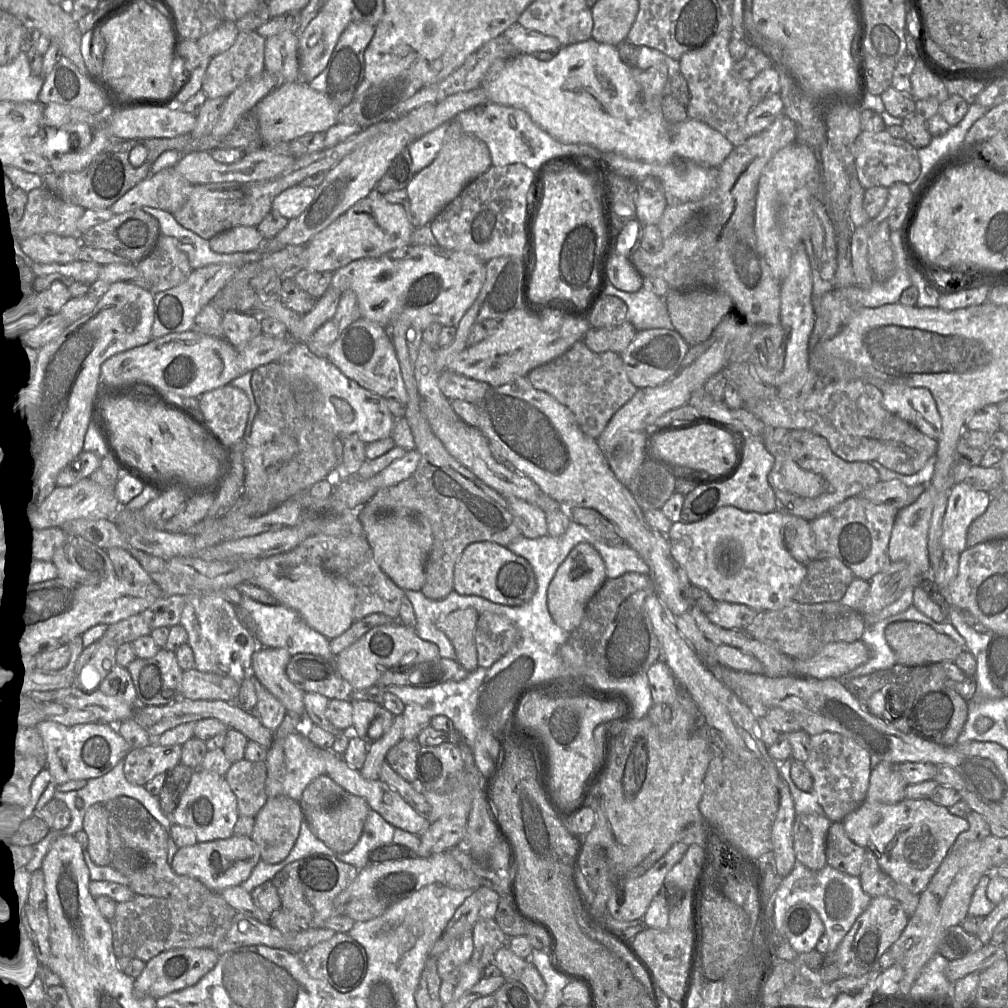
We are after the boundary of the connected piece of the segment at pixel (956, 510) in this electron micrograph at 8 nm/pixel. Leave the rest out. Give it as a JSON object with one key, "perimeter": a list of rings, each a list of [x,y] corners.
{"perimeter":[[[956,483],[952,486],[942,519],[940,543],[943,550],[961,554],[967,549],[968,528],[986,511],[990,500],[990,494],[967,484]]]}

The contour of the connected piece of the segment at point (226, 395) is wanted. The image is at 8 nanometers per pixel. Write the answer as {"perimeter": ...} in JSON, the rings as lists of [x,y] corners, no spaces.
{"perimeter":[[[231,384],[198,397],[204,420],[229,445],[243,439],[250,402],[245,392]]]}

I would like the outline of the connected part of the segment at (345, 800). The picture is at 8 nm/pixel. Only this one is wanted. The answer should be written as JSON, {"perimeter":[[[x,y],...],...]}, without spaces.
{"perimeter":[[[345,792],[331,809],[304,811],[304,821],[329,848],[345,853],[357,844],[370,811],[365,799]]]}

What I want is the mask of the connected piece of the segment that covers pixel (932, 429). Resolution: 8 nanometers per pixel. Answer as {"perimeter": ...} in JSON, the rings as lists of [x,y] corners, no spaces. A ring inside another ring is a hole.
{"perimeter":[[[882,384],[882,406],[907,421],[926,436],[938,440],[941,417],[931,392],[924,387]]]}

